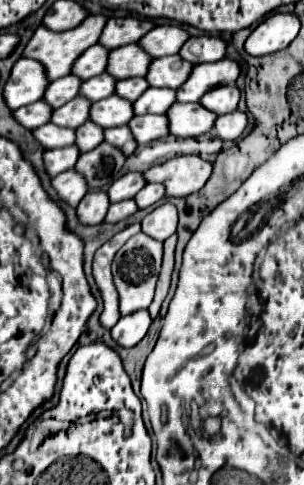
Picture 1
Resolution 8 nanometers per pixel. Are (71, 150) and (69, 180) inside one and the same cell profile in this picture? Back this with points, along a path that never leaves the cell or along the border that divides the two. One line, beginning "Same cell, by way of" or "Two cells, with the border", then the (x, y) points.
Two cells, with the border (53, 178), (60, 175), (60, 173), (64, 173), (64, 171), (68, 171), (68, 169), (74, 168)

